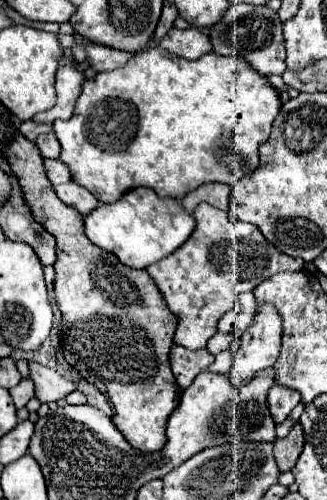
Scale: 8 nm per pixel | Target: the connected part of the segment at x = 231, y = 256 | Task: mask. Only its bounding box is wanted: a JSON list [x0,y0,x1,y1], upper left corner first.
[146,204,304,350]

